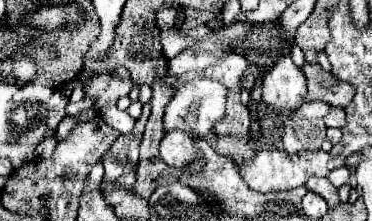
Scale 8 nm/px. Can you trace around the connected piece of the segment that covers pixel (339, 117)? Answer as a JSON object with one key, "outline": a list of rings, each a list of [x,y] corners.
{"outline":[[[331,107],[329,113],[325,115],[325,125],[327,127],[343,127],[345,125],[345,111],[339,107]]]}

